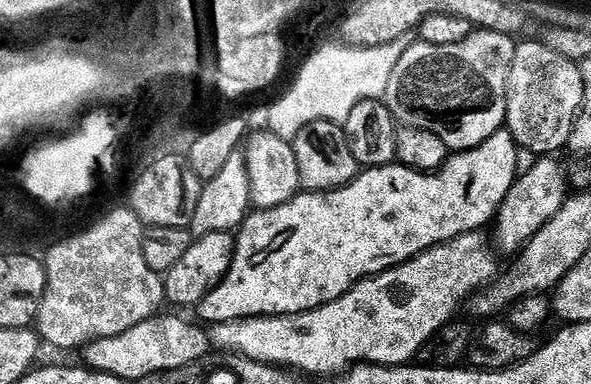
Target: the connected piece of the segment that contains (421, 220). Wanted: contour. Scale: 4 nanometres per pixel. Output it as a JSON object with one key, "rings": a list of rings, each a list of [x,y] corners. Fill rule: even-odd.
{"rings":[[[500,134],[489,138],[471,152],[460,152],[452,155],[441,168],[430,174],[396,162],[384,168],[369,168],[360,171],[353,183],[338,188],[336,192],[308,192],[303,190],[281,206],[252,211],[238,229],[235,257],[231,263],[231,268],[227,271],[227,277],[197,306],[200,318],[208,320],[208,325],[214,326],[216,324],[228,324],[234,320],[250,320],[255,316],[295,316],[298,312],[311,312],[315,308],[320,308],[337,298],[341,298],[360,280],[378,276],[380,272],[387,272],[390,268],[396,268],[398,264],[404,264],[407,260],[420,256],[428,248],[435,248],[439,244],[446,244],[447,241],[455,240],[459,236],[474,233],[479,230],[482,224],[489,223],[490,225],[496,219],[496,213],[499,211],[503,199],[507,197],[510,188],[515,184],[517,171],[515,171],[514,151],[516,152],[516,149],[513,147],[510,135]]]}

